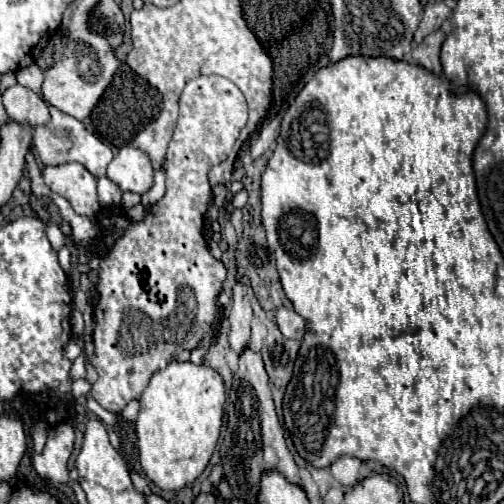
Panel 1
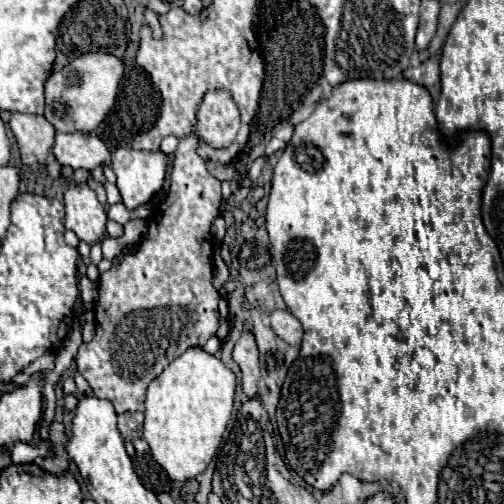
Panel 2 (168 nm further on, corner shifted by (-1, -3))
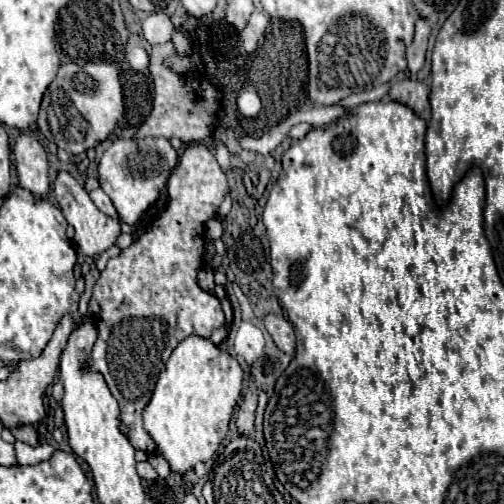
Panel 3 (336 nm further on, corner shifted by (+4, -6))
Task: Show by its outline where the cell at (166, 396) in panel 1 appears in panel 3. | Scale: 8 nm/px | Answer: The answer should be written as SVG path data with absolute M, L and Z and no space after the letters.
M191 337L175 347L143 409L145 431L155 441L157 451L165 457L173 473L183 475L199 461L211 459L219 449L227 435L233 407L241 395L241 381L243 371L239 363L209 339Z

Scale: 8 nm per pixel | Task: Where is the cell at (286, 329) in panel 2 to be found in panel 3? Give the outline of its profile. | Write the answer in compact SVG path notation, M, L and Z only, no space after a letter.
M267 315L265 317L265 327L269 331L269 335L273 337L275 345L285 351L287 355L295 355L295 331L293 325L281 317L281 315Z

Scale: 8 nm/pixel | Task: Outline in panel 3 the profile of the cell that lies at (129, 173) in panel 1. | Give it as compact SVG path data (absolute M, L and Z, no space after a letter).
M139 139L139 141L115 141L99 161L99 181L101 189L111 197L119 219L135 225L139 215L147 211L165 187L173 167L177 165L177 151L167 139Z

